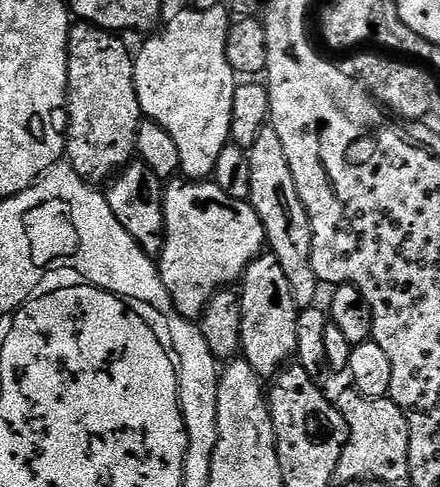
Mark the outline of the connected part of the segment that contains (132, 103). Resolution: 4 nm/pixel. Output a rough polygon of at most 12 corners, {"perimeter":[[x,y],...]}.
{"perimeter":[[78,23],[64,157],[98,187],[136,157],[144,114],[119,34]]}

